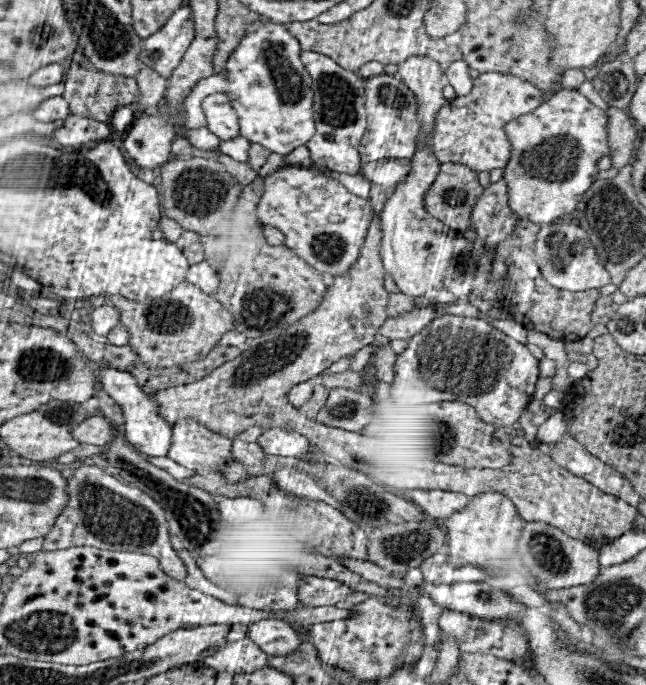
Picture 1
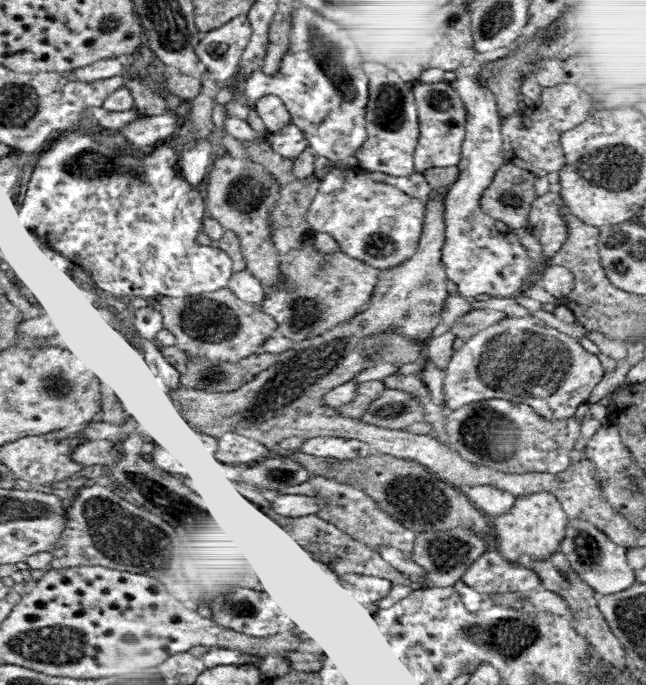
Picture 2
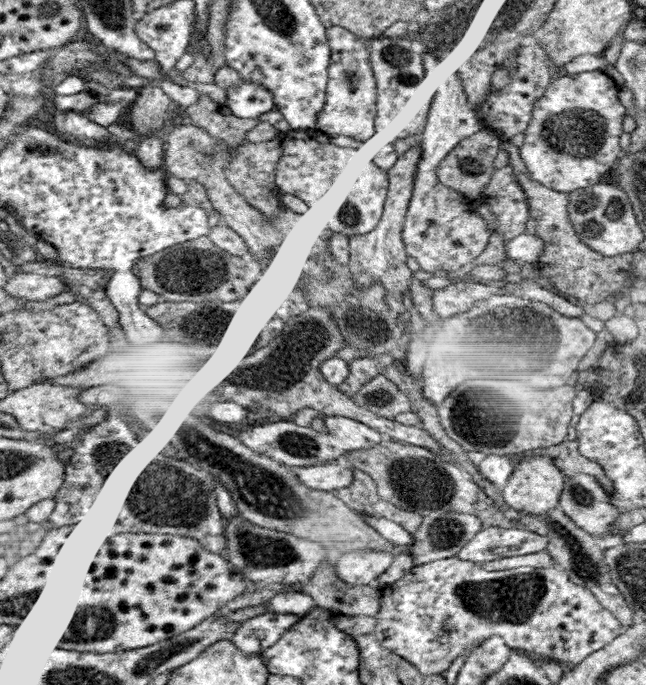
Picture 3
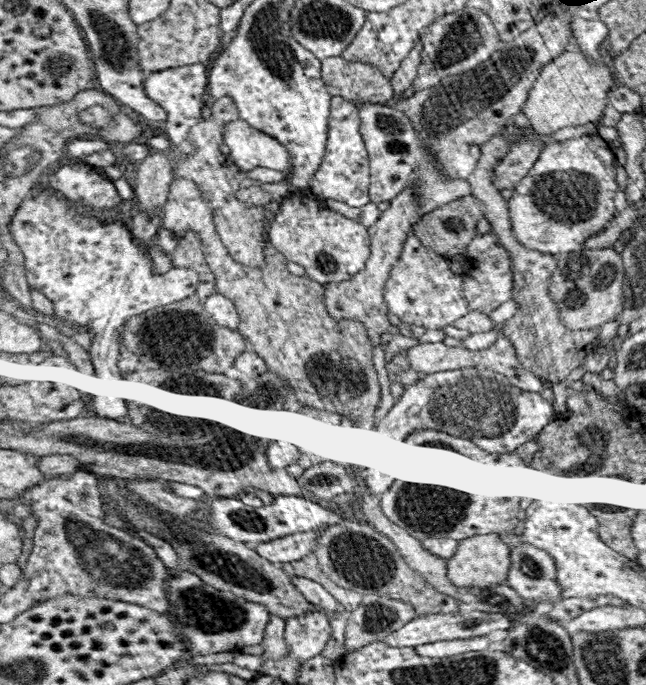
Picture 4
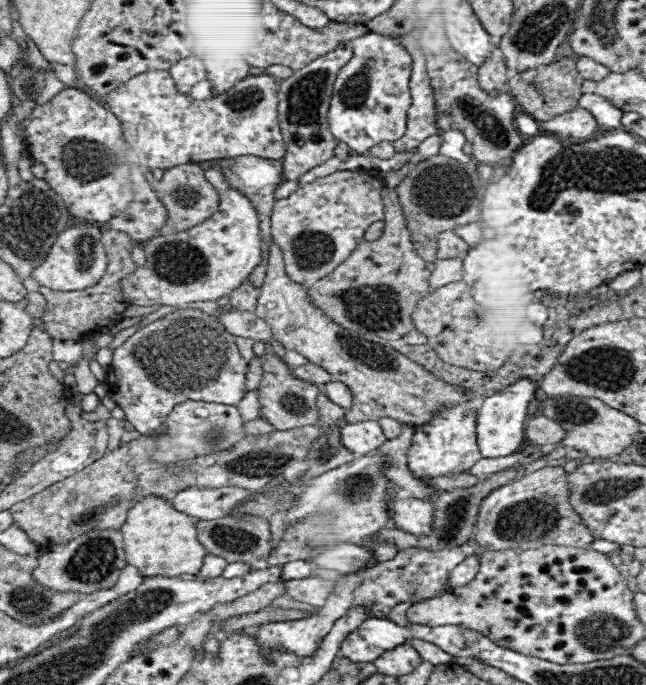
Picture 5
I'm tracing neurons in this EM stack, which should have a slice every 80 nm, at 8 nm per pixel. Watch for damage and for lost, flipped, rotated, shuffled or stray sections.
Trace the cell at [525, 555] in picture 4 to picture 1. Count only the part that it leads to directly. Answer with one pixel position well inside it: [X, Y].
[556, 561]

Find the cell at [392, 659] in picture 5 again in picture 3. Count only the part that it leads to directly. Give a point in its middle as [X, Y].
[255, 636]

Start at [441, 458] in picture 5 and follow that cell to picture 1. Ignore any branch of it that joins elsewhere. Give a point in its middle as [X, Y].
[194, 447]

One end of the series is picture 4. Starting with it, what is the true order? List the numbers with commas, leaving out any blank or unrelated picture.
4, 3, 2, 1, 5

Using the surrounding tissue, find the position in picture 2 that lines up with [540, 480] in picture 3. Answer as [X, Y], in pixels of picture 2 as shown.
[540, 511]

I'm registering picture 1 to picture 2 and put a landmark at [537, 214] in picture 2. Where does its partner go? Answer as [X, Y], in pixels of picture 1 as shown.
[474, 212]

